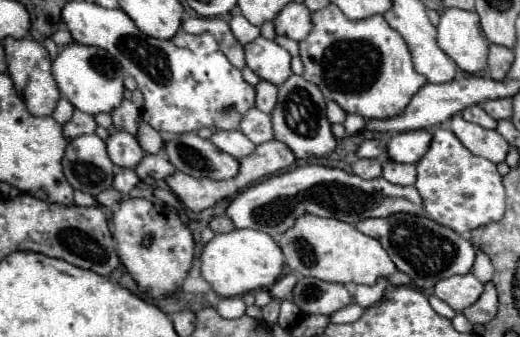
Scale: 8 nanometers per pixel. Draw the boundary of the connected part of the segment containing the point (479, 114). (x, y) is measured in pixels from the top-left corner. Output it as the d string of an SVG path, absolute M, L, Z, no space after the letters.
M469 106L469 108L465 108L463 112L461 112L461 116L465 118L465 120L469 120L469 122L475 122L475 124L479 124L479 126L485 126L485 128L495 128L497 126L497 122L481 108L481 106Z

